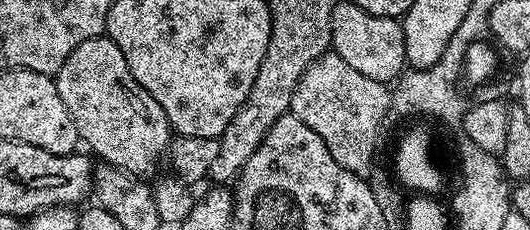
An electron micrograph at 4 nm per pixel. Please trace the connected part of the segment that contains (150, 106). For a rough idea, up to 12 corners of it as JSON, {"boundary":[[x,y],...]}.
{"boundary":[[109,37],[76,45],[56,76],[99,160],[154,163],[164,109]]}

